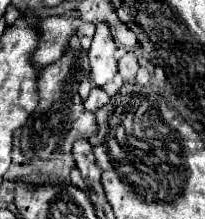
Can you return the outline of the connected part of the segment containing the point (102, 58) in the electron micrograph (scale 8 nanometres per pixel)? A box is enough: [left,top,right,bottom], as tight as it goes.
[89,22,117,86]

